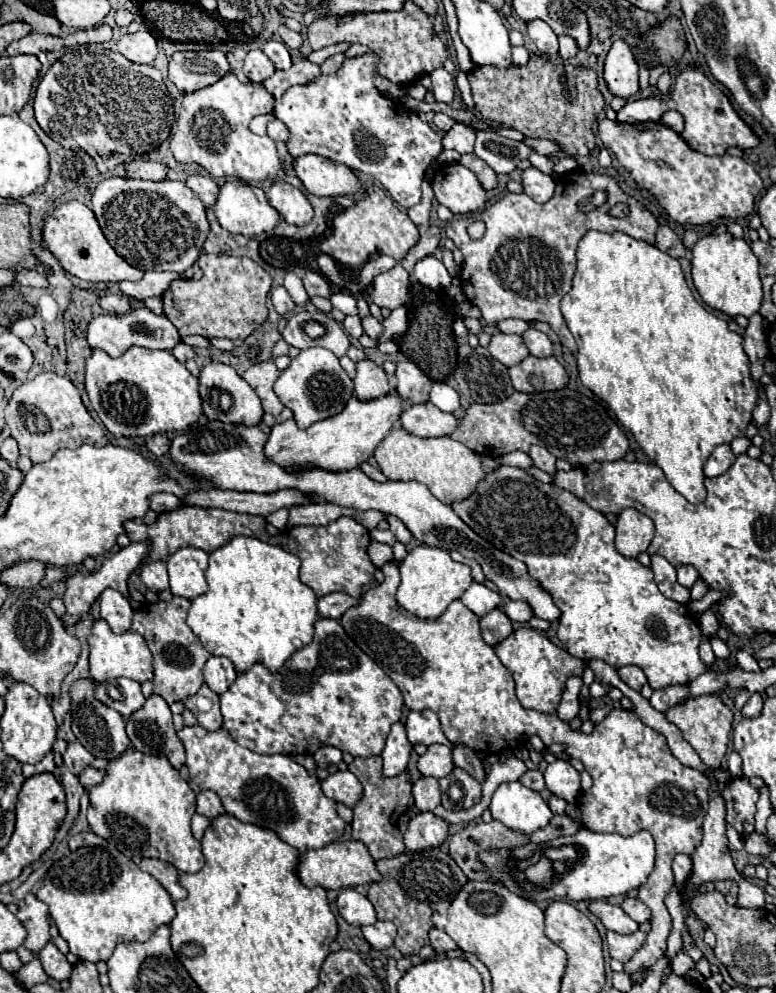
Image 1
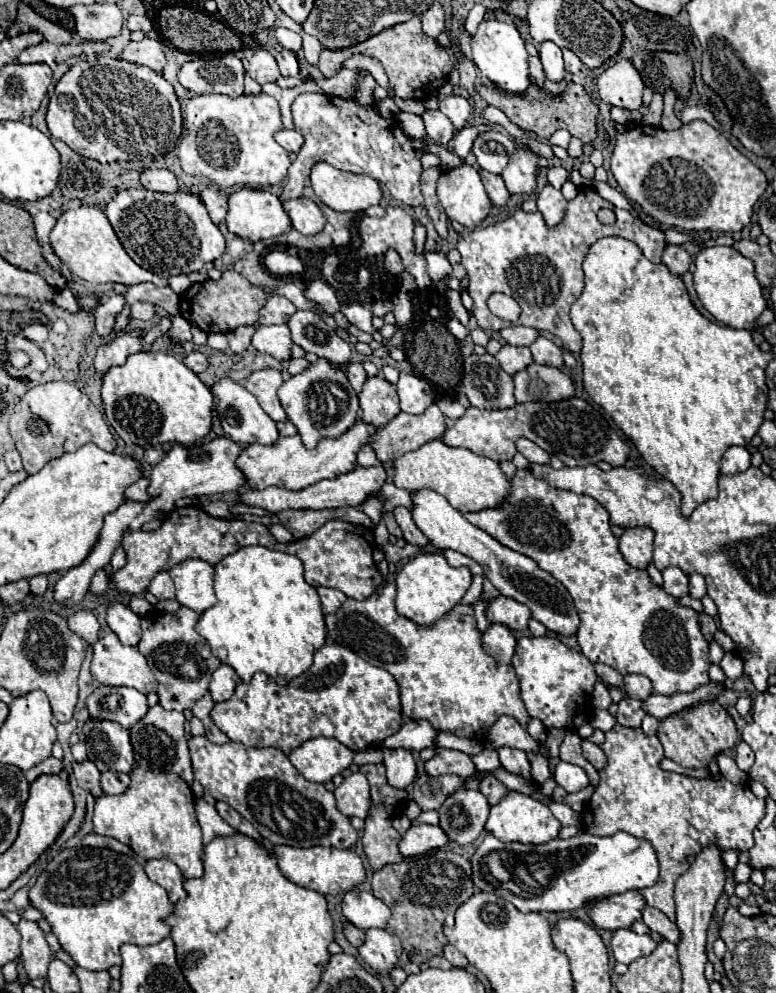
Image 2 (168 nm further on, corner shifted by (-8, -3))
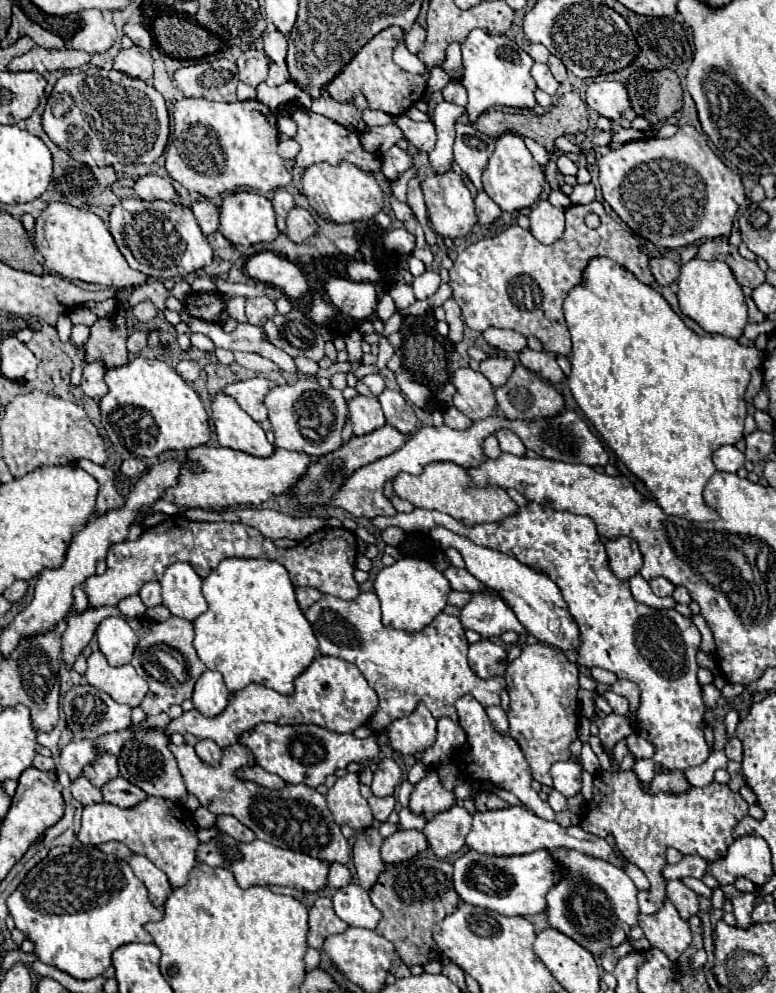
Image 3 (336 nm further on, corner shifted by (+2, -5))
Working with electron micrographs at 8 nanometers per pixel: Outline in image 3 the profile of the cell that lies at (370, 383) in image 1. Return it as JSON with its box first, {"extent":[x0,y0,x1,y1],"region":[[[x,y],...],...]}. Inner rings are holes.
{"extent":[349,395,385,435],"region":[[[357,395],[349,401],[349,421],[355,435],[367,435],[385,425],[385,415],[377,397]]]}

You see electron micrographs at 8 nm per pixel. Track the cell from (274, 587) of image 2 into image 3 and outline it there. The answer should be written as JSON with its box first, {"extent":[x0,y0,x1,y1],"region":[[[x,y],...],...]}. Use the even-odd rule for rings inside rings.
{"extent":[193,557,317,695],"region":[[[229,557],[223,559],[205,579],[203,579],[203,595],[209,603],[209,611],[193,621],[195,641],[199,659],[207,665],[207,669],[219,671],[225,679],[227,689],[239,691],[253,683],[263,683],[269,689],[275,689],[281,695],[293,693],[293,679],[301,675],[317,653],[317,639],[313,635],[311,623],[301,611],[295,587],[291,585],[287,569],[269,559],[247,559],[247,557]]]}

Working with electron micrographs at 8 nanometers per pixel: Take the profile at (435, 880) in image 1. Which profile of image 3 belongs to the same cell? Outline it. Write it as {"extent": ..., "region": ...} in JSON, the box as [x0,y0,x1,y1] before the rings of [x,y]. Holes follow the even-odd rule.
{"extent":[369,857,453,965],"region":[[[413,857],[397,865],[387,865],[379,875],[377,883],[369,889],[373,905],[383,913],[377,925],[377,933],[395,945],[401,961],[411,965],[425,965],[431,959],[441,959],[441,951],[433,941],[435,927],[435,903],[439,903],[439,893],[453,891],[453,865],[449,861],[431,857]]]}

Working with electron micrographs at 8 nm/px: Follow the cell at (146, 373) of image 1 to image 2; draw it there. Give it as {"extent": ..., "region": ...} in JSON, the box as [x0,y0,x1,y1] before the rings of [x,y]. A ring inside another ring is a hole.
{"extent":[103,351,213,449],"region":[[[139,351],[125,365],[111,367],[103,377],[105,417],[117,435],[143,449],[163,443],[193,445],[211,431],[213,395],[201,379],[171,353]]]}

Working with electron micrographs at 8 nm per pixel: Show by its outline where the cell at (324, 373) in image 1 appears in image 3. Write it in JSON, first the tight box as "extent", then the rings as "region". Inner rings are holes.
{"extent":[265,377,349,457],"region":[[[301,377],[295,383],[273,387],[265,397],[265,405],[275,433],[275,447],[303,451],[313,457],[327,455],[341,447],[341,431],[349,417],[349,409],[339,389],[321,387],[317,379]]]}

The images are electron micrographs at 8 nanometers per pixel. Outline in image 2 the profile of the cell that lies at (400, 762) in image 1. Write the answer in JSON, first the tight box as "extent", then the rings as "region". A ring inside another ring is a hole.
{"extent":[383,749,415,789],"region":[[[383,749],[383,765],[387,769],[387,783],[405,789],[415,779],[415,761],[407,749]]]}

